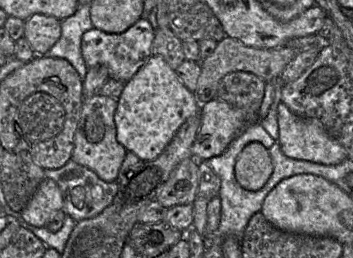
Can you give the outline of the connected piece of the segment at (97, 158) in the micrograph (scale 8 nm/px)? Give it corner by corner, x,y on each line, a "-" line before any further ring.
101,94
83,99
71,157
71,160
94,171
101,180
109,183
118,179
120,167
127,153
116,139
114,122
116,108
117,99

